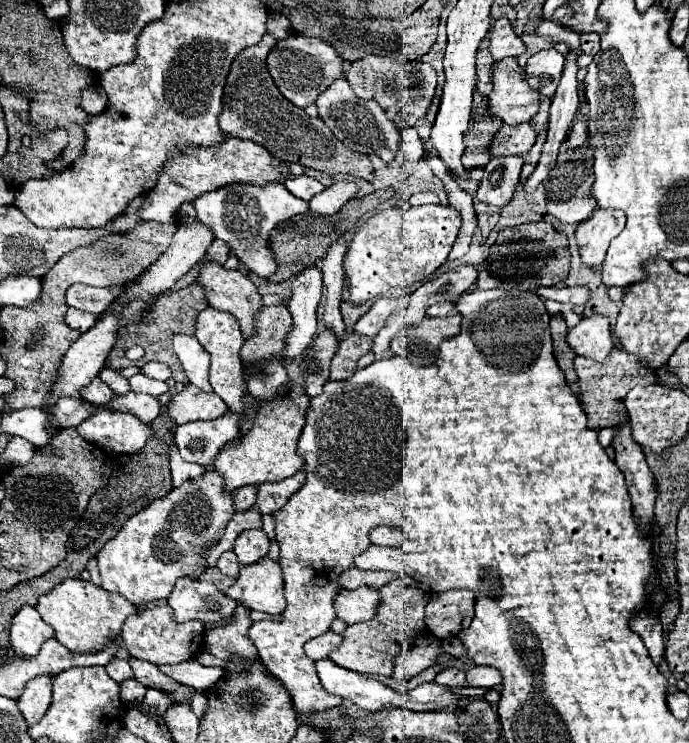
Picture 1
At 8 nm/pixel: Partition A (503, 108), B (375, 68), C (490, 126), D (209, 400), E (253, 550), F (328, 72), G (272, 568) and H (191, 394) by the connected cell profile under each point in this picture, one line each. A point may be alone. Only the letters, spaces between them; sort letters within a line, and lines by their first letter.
A
B
C
D H
E
F
G

